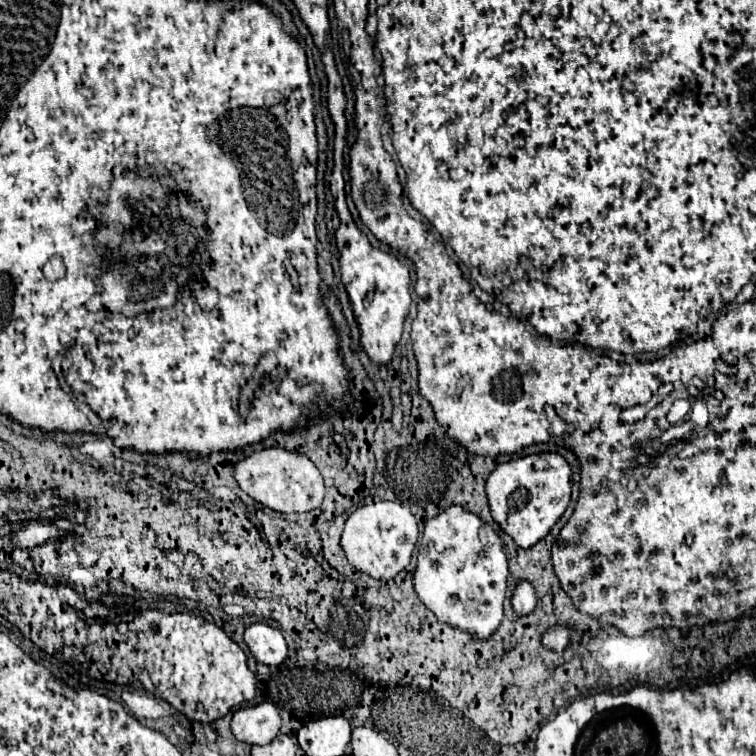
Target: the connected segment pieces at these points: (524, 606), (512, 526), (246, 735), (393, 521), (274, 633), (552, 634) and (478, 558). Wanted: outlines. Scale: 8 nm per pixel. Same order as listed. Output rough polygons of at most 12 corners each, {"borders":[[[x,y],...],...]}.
{"borders":[[[519,582],[511,598],[521,616],[537,604],[533,586]],[[559,454],[499,464],[491,516],[517,546],[549,534],[571,500]],[[271,702],[239,708],[233,736],[251,746],[279,734]],[[397,502],[349,514],[341,548],[355,570],[395,578],[417,522]],[[269,624],[245,628],[253,658],[279,666],[287,658],[283,634]],[[555,626],[543,634],[543,644],[563,652],[571,642],[569,626]],[[457,506],[427,520],[413,588],[439,622],[489,640],[507,556]]]}

